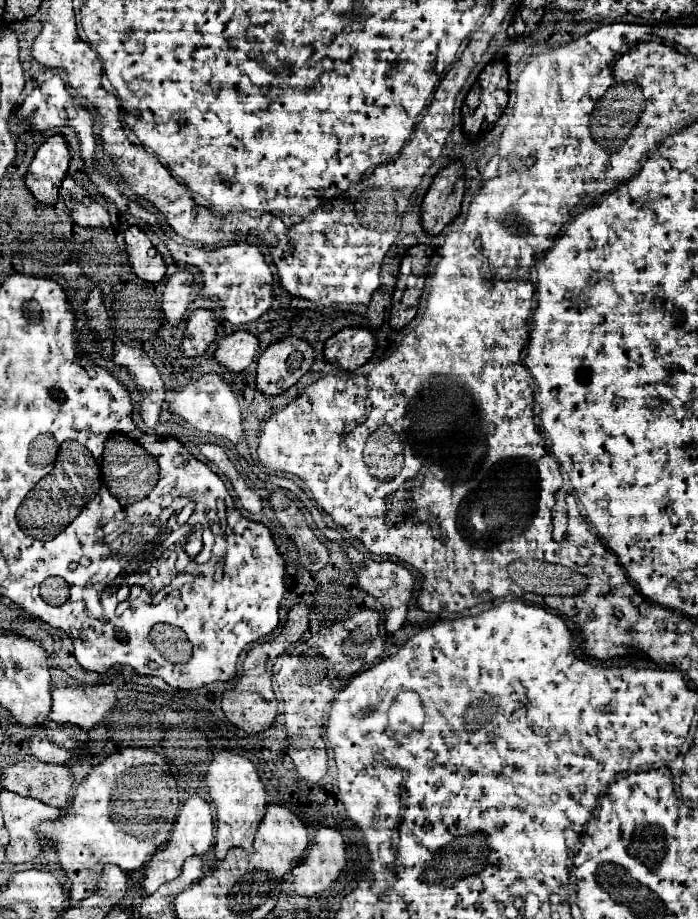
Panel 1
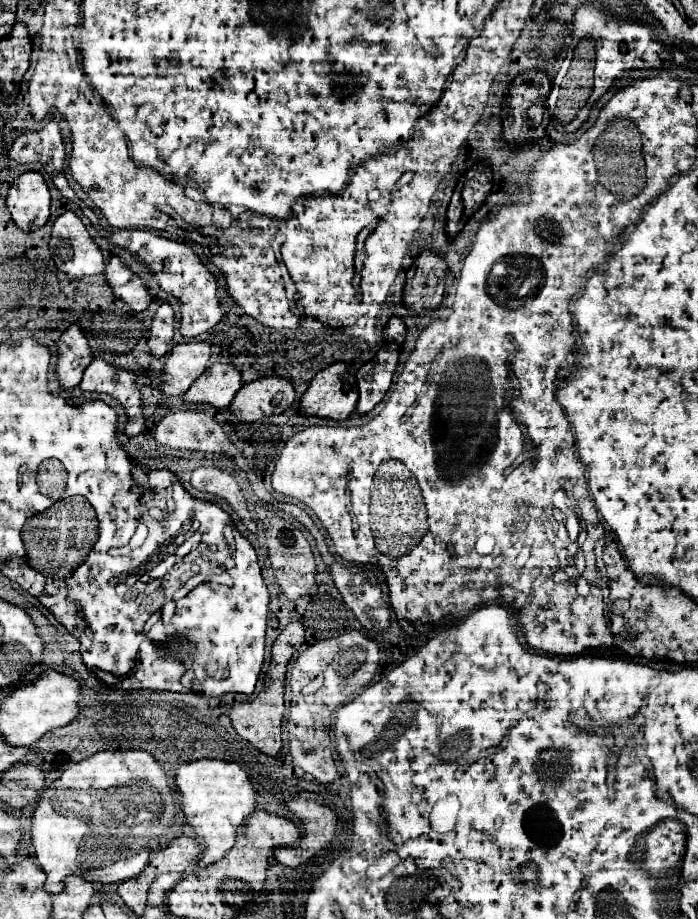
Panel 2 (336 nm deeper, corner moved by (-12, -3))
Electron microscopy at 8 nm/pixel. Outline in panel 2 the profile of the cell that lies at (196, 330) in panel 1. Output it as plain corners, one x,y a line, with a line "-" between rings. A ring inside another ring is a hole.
190,341
174,345
162,369
162,393
180,397
210,367
210,343

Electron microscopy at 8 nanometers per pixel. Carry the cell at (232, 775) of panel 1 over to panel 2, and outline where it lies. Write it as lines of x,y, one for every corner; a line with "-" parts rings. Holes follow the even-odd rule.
200,759
200,761
184,763
176,771
174,781
180,793
178,803
186,823
194,827
196,837
202,841
200,867
204,867
224,857
224,853
234,845
236,829
254,811
256,791
238,763

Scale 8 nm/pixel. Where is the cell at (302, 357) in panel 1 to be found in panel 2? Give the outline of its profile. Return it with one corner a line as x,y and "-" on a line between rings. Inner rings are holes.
264,377
240,387
228,407
240,423
256,423
262,417
284,413
294,401
294,387
286,379

